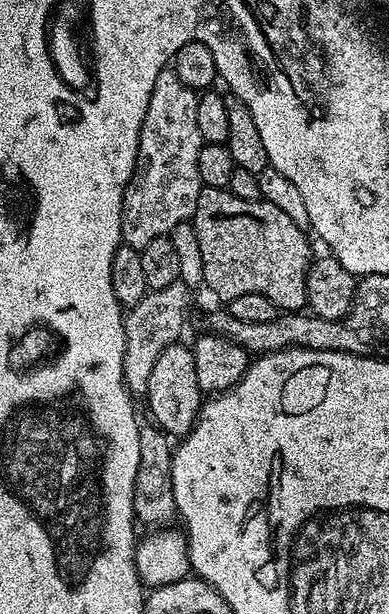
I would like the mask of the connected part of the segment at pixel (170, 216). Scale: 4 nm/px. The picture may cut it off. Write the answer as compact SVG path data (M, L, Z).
M174 67L157 74L145 120L141 122L135 173L127 183L121 210L122 243L131 248L144 248L153 238L170 236L178 224L188 223L197 210L200 183L197 154L204 144L197 130L197 102L200 93L181 82Z

